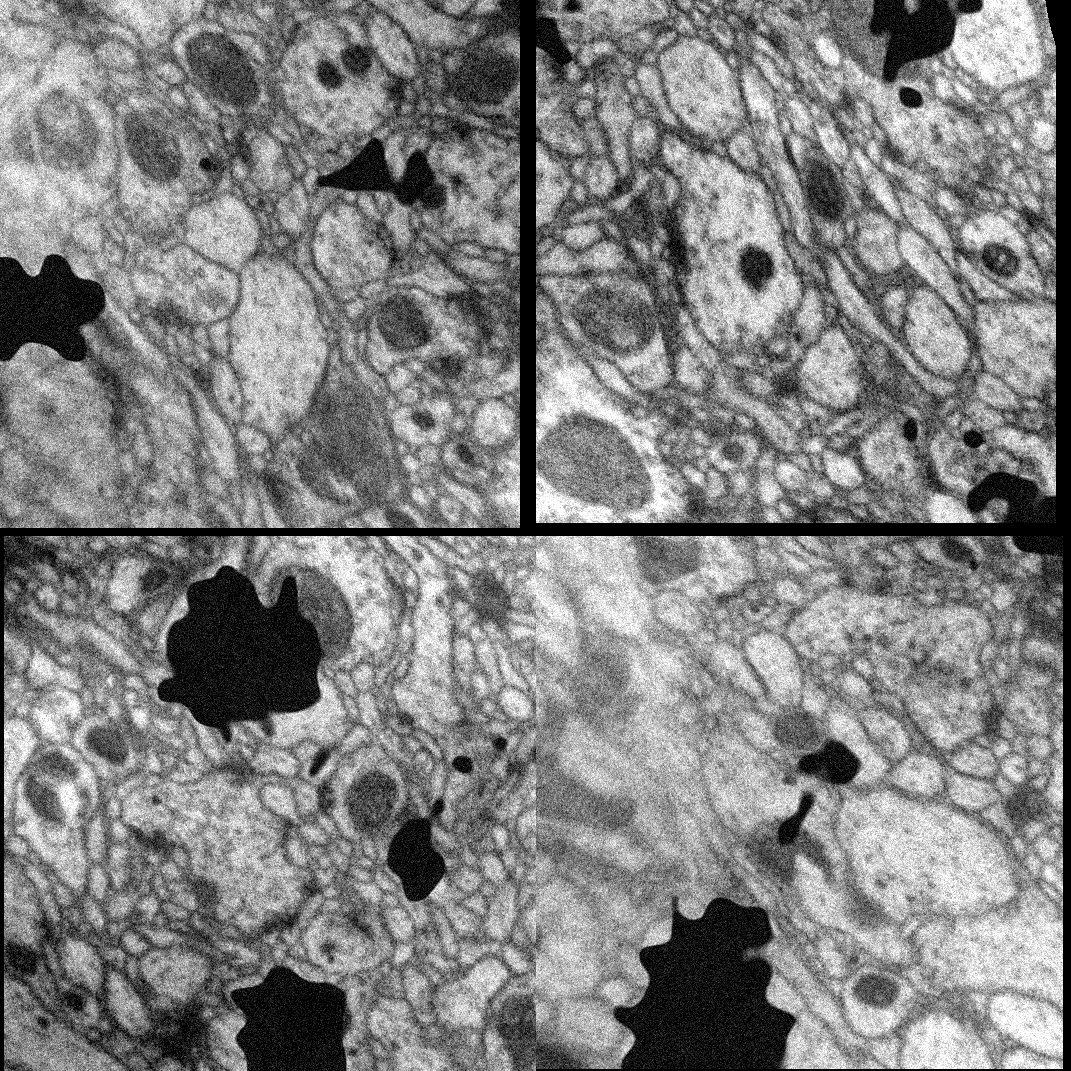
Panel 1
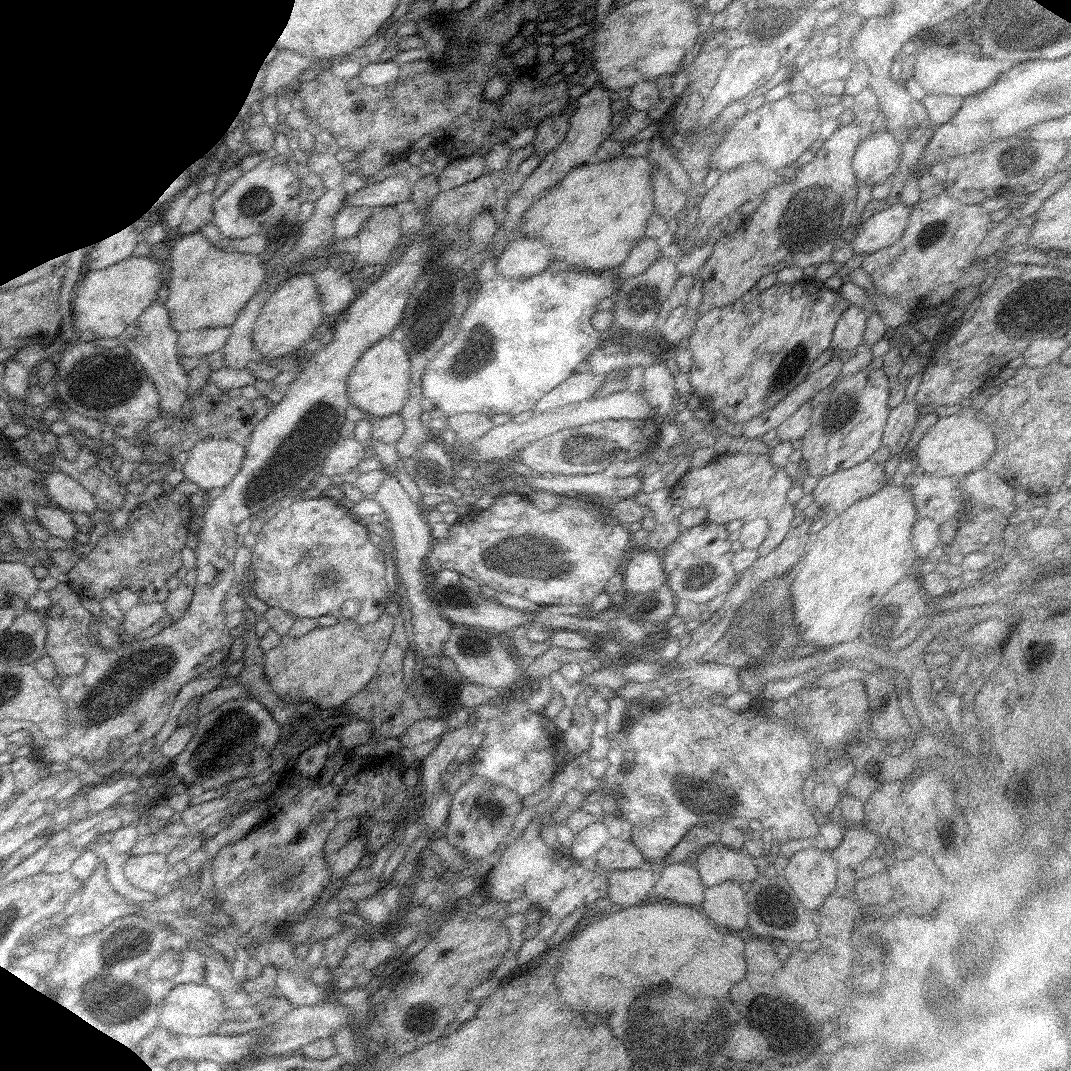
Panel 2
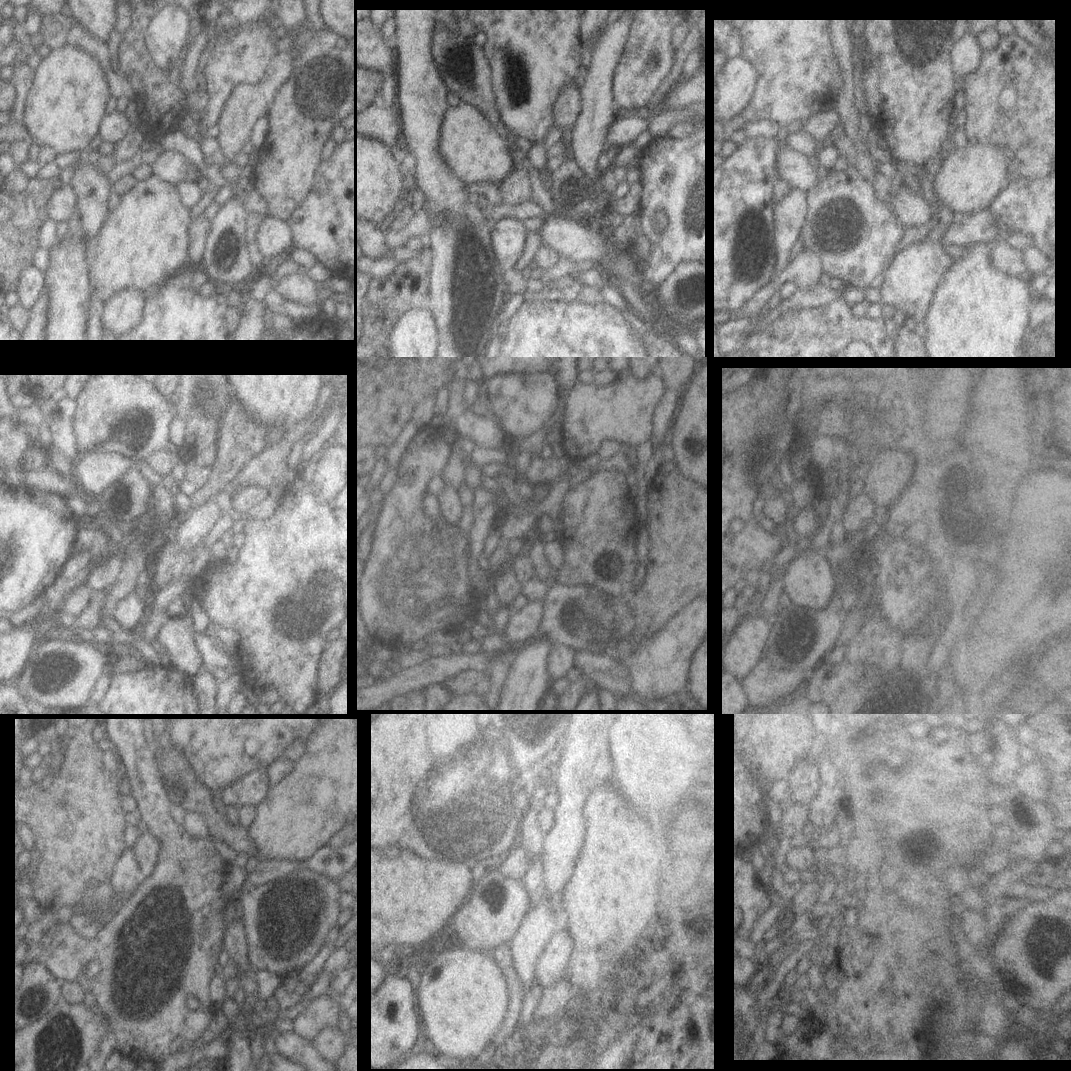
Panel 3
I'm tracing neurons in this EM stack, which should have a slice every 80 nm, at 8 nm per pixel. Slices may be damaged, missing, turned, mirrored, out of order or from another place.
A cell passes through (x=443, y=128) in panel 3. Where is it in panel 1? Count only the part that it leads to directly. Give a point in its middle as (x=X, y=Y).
(x=831, y=374)

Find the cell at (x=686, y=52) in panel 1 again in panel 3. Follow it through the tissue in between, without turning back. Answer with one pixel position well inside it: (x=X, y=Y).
(x=144, y=240)

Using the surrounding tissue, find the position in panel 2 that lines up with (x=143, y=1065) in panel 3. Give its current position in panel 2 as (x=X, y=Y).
(x=27, y=759)

